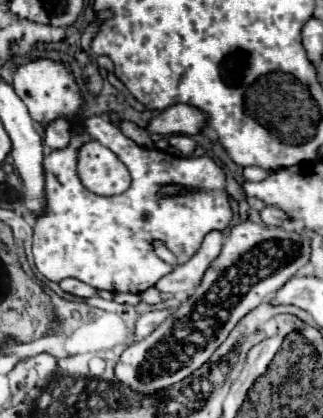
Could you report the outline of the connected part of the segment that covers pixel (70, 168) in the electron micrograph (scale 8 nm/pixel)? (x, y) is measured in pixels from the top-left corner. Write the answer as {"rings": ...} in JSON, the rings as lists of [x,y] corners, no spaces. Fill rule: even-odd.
{"rings":[[[92,116],[76,124],[70,146],[66,146],[64,150],[54,150],[44,158],[44,176],[46,176],[46,188],[44,188],[46,204],[44,204],[44,212],[36,218],[34,224],[32,254],[34,254],[36,270],[52,282],[60,282],[64,278],[78,278],[96,290],[140,294],[150,286],[154,286],[162,276],[174,270],[174,266],[170,266],[168,262],[156,256],[154,252],[156,240],[164,242],[164,246],[176,256],[176,264],[184,264],[198,252],[208,232],[226,230],[232,220],[232,208],[226,194],[226,174],[212,158],[208,156],[182,158],[172,152],[142,148],[134,140],[126,138],[120,132],[120,128],[114,126],[104,116]],[[86,140],[102,142],[128,166],[132,184],[126,192],[118,196],[96,196],[82,186],[76,174],[76,152]],[[164,186],[182,186],[186,194],[164,196],[162,194]]]}

